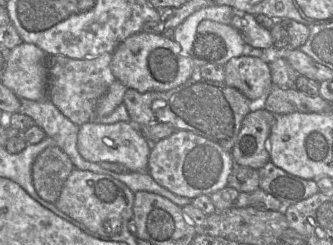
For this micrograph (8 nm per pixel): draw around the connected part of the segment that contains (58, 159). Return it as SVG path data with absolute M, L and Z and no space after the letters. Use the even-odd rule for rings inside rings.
M53 144L45 148L34 160L31 170L37 194L54 204L73 169L70 158L59 146Z

